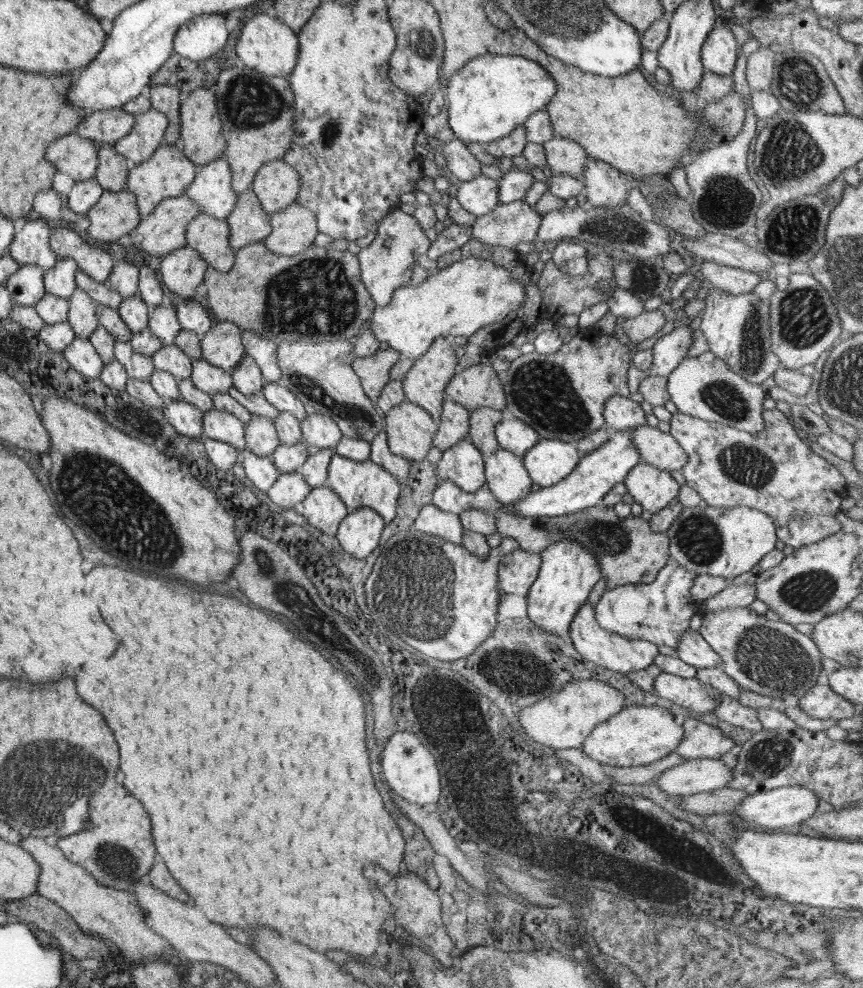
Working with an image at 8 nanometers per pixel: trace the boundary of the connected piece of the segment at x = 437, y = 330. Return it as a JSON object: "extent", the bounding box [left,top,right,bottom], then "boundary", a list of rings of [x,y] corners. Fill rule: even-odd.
{"extent":[365,257,525,360],"boundary":[[[465,257],[450,264],[448,268],[440,269],[436,275],[429,276],[423,284],[407,284],[396,289],[388,305],[374,309],[373,316],[365,325],[365,329],[373,332],[378,343],[388,342],[390,348],[396,349],[401,358],[416,360],[422,356],[430,345],[439,336],[452,339],[456,336],[469,339],[476,334],[480,328],[504,320],[512,312],[519,312],[524,305],[525,282],[516,280],[508,272],[507,268],[497,265],[495,261],[484,260],[483,257]]]}

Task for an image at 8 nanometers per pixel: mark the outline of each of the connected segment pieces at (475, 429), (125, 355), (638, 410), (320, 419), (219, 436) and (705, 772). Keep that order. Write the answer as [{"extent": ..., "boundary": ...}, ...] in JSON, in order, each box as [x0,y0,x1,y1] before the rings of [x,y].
[{"extent":[468,407,504,456],"boundary":[[[486,407],[470,412],[468,438],[484,456],[491,455],[500,448],[495,438],[495,428],[503,419],[504,413],[501,410]]]},{"extent":[113,341,155,380],"boundary":[[[115,341],[113,348],[115,359],[124,366],[130,378],[146,380],[151,377],[155,366],[153,358],[134,350],[131,341]]]},{"extent":[603,395,646,431],"boundary":[[[614,395],[604,403],[603,417],[618,431],[646,425],[646,417],[640,403],[628,397]]]},{"extent":[300,413,343,449],"boundary":[[[318,413],[307,414],[300,423],[301,436],[320,449],[332,449],[343,437],[341,430],[329,416]]]},{"extent":[203,407,246,459],"boundary":[[[216,407],[203,413],[203,435],[235,446],[240,459],[246,450],[243,422]]]},{"extent":[654,759,733,796],"boundary":[[[690,759],[666,772],[654,782],[670,795],[686,796],[726,787],[732,781],[733,769],[720,759]]]}]

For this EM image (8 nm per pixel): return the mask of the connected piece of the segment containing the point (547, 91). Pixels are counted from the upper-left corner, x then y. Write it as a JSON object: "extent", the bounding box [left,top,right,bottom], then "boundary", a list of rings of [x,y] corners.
{"extent":[444,52,557,144],"boundary":[[[488,52],[473,57],[472,60],[468,61],[468,64],[464,65],[464,68],[459,68],[453,75],[448,79],[449,84],[444,90],[444,97],[446,98],[447,104],[447,119],[449,120],[449,126],[458,140],[464,142],[464,144],[488,144],[493,140],[498,140],[508,136],[515,128],[522,125],[525,120],[534,114],[538,110],[544,110],[547,108],[547,104],[550,99],[556,94],[557,84],[556,81],[549,75],[549,72],[541,67],[540,64],[534,62],[533,60],[524,58],[523,56],[510,56],[510,55],[496,55]]]}

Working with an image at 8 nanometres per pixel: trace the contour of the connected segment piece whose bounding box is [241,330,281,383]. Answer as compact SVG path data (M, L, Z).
M242 330L242 344L248 353L260 367L265 383L280 382L281 367L277 361L276 341L262 338L259 334L249 330Z

